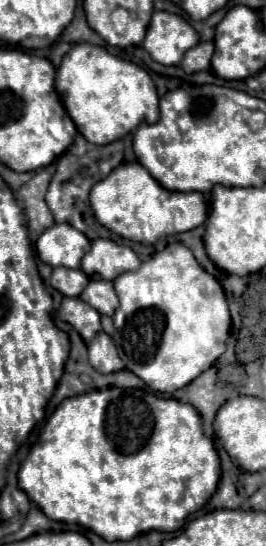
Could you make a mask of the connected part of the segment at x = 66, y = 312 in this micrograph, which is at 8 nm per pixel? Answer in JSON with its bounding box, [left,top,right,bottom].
[59,298,101,344]

